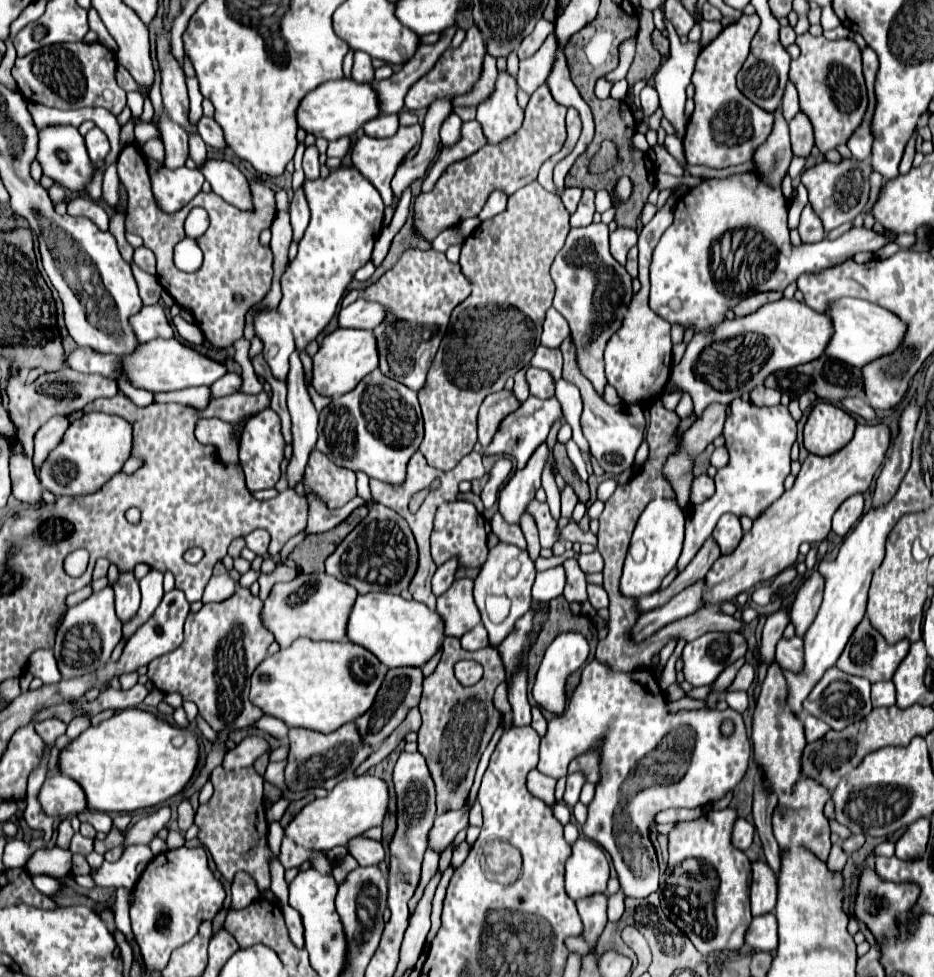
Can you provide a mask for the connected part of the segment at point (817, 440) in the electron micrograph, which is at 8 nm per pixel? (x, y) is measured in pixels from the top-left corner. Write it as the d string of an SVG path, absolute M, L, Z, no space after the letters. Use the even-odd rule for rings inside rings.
M819 402L813 406L803 430L805 448L815 456L831 456L853 438L855 424L855 418L843 408Z

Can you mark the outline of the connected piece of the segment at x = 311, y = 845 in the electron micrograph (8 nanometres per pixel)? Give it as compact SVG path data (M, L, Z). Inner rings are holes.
M353 776L339 782L325 798L309 802L285 828L285 836L307 850L327 852L335 846L347 846L355 836L361 836L373 826L381 826L387 814L387 784L377 776Z

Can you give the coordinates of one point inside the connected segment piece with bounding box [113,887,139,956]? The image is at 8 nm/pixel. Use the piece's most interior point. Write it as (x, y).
(121, 906)

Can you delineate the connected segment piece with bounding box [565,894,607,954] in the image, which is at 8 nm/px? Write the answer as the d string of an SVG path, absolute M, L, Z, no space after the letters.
M593 894L577 900L577 910L585 932L583 936L566 938L565 946L569 950L579 950L579 954L587 954L607 924L607 894Z

